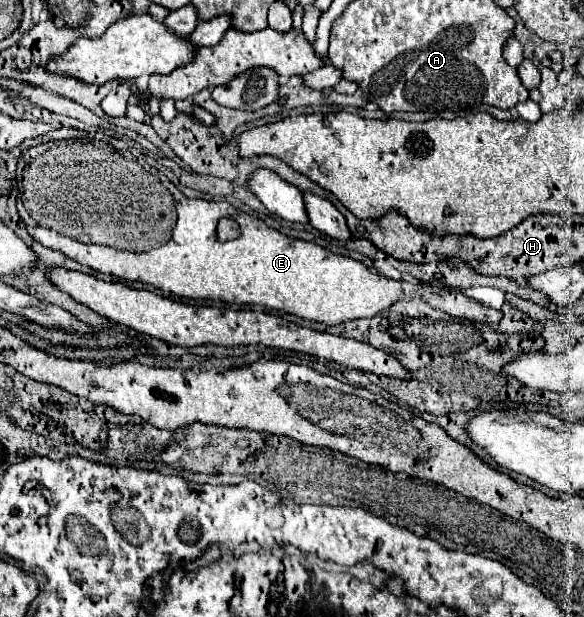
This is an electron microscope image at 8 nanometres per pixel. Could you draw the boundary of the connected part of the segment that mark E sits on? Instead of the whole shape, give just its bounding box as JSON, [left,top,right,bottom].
[56,191,502,325]

